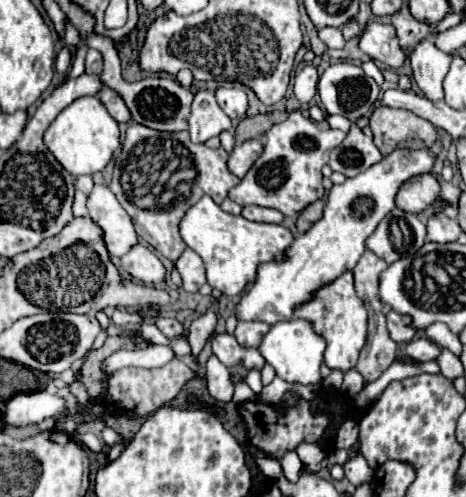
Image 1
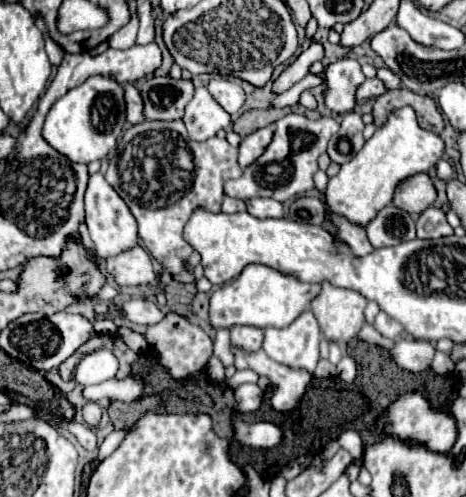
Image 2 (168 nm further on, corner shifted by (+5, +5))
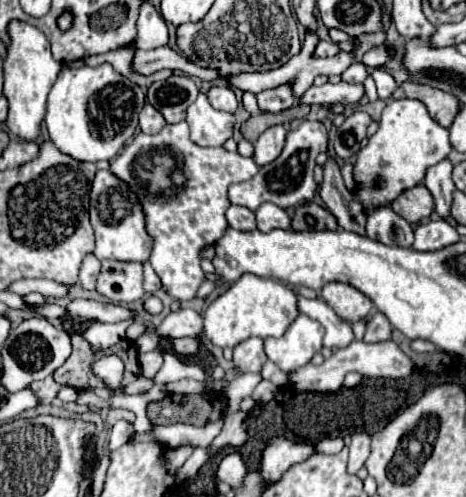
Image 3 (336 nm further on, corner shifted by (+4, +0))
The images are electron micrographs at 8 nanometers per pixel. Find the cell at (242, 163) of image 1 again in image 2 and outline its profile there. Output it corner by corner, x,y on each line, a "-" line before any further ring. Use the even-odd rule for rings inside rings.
265,126
255,130
251,136
245,136
241,146
239,146
239,166
247,168
249,164
253,164
271,144
273,140
273,128

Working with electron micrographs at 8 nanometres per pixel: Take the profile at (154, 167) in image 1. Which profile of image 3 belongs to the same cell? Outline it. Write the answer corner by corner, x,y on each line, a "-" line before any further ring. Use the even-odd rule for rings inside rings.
180,121
176,125
166,125
160,133
146,135
138,133
132,143
128,143
122,153
110,163
110,173
124,181
138,197
144,217
146,217
146,231
154,239
150,263
162,281
162,289
178,299
186,301
196,297
198,287
206,281
206,275
200,267
200,249
204,245
212,245
228,227
226,223
226,209
230,201
226,197
228,185
234,181
246,181
258,173
258,165
252,157
242,157
240,153
230,153
224,147
198,147
188,139
188,125

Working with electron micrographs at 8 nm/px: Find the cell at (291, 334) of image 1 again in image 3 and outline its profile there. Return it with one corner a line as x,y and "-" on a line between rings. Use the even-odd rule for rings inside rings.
298,315
280,339
264,339
264,351
278,369
288,373
310,363
310,359
322,349
322,337
324,327
318,321
308,315

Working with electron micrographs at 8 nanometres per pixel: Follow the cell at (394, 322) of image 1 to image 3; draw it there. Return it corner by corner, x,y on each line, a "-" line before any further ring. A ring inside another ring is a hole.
374,313
372,319
370,319
370,323
368,323
364,341
376,343
376,341
388,341
390,337
392,337
392,325
390,325
390,321
382,313

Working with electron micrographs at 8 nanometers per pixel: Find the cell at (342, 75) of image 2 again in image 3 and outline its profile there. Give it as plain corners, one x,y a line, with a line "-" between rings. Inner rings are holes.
352,63
344,73
342,73
342,81
346,81
346,83
362,83
366,77
368,77
368,73
364,71
366,67
362,65
362,63

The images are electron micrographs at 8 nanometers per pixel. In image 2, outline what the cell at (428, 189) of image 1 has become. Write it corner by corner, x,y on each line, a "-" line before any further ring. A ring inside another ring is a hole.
415,174
403,180
393,196
393,204
409,214
421,214
437,198
433,180
427,174

